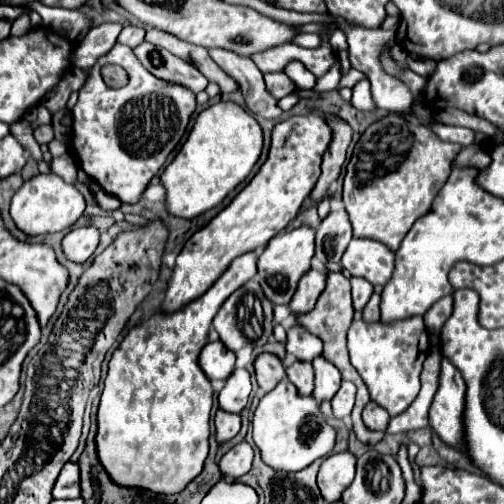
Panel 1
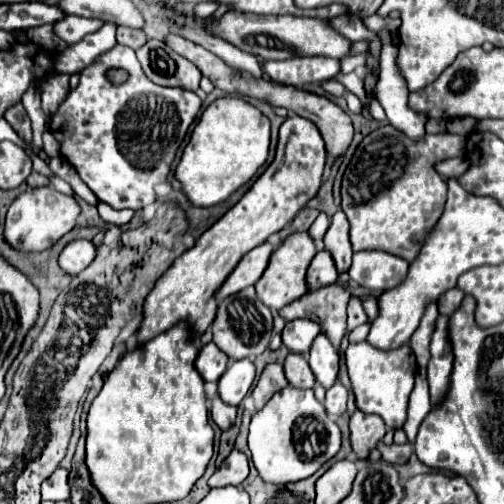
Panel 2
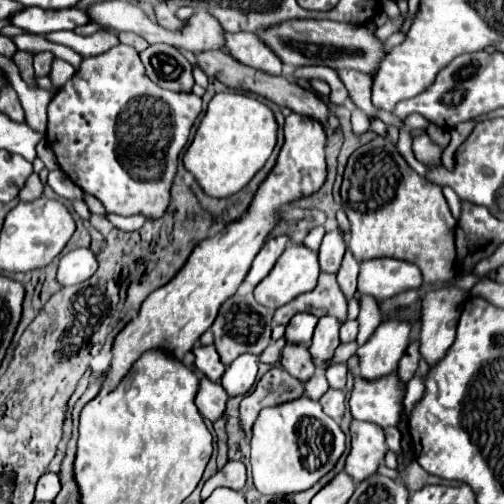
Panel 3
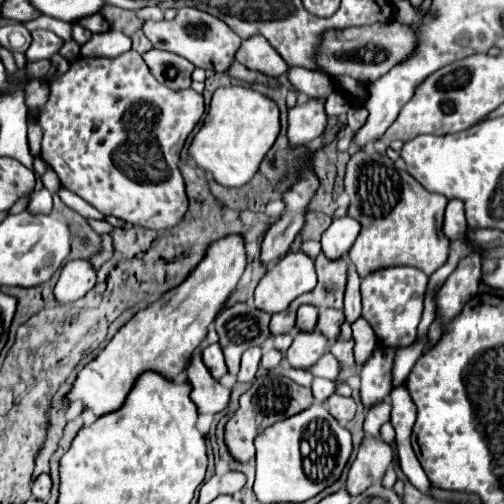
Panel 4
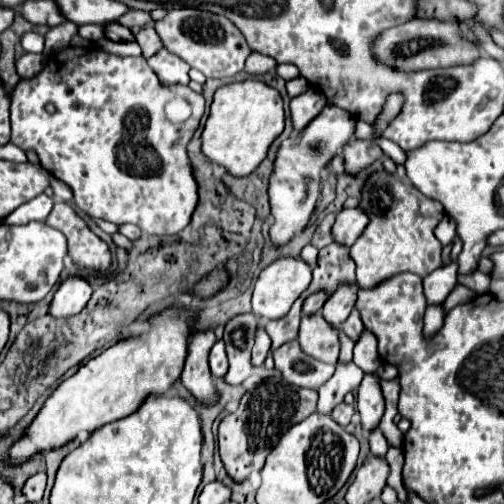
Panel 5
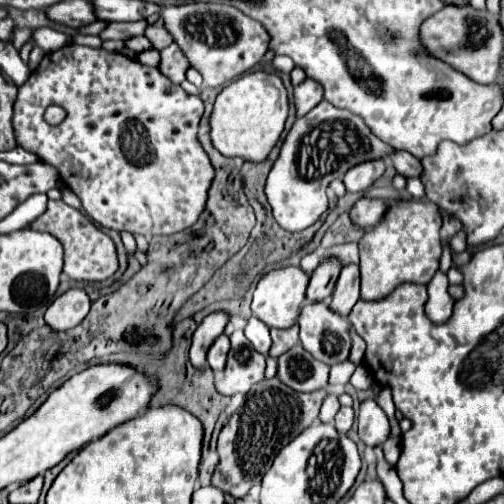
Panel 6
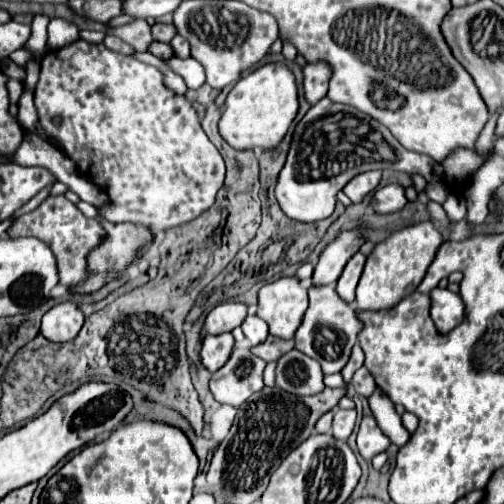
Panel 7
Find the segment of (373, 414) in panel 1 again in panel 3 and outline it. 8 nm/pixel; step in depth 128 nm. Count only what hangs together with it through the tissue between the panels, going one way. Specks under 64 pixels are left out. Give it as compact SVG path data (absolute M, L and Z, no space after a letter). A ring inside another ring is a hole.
M354 420L350 426L352 448L346 458L346 474L358 484L378 472L388 446L384 442L384 432L380 426Z

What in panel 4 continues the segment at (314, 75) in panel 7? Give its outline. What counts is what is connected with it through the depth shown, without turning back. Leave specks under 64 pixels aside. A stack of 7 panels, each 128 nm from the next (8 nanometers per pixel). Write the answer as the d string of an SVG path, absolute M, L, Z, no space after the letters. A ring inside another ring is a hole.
M308 98L288 108L288 138L292 146L304 146L320 138L326 124L324 100L320 98Z

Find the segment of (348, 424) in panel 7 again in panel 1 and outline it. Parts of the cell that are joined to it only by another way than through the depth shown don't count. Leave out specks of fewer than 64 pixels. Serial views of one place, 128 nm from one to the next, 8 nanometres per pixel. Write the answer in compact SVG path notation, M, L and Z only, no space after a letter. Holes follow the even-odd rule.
M342 382L340 390L334 394L332 398L332 412L336 418L348 418L352 408L354 408L354 396L356 396L356 388L352 382Z

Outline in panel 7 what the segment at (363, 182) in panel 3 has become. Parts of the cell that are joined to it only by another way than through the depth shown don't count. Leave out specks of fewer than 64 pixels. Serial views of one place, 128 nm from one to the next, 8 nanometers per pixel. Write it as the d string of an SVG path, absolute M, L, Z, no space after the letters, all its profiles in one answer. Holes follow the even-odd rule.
M428 222L398 230L388 240L380 242L366 260L362 278L356 288L354 306L358 310L378 312L378 310L388 310L406 296L410 296L426 276L426 270L432 264L440 244L442 244L442 234L436 230L434 224Z

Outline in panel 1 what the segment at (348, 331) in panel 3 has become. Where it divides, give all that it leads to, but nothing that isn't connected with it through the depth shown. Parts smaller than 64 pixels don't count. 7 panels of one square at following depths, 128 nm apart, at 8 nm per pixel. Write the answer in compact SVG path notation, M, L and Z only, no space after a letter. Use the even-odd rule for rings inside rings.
M352 278L352 306L354 312L360 312L366 302L372 296L372 284L368 284L368 280L360 280L360 278Z

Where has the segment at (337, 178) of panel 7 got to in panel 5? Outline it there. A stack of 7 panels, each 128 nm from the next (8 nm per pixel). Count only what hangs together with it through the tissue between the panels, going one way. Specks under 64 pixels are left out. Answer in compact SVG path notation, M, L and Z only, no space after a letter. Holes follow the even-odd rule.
M326 104L314 120L308 122L308 128L292 134L280 144L274 172L270 174L268 182L268 198L272 216L276 218L274 226L270 228L270 238L276 244L286 244L298 230L302 232L304 226L308 226L310 216L316 208L316 200L320 196L320 172L330 164L330 160L348 144L354 140L356 130L356 118L350 112L344 112L332 104Z

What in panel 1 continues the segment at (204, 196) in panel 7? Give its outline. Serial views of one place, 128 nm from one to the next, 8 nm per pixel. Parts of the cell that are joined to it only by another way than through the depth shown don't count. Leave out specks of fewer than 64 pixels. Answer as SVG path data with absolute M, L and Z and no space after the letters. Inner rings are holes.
M116 44L108 54L104 54L88 72L88 78L84 86L80 88L80 96L76 106L72 108L72 134L70 134L70 148L80 164L80 168L94 178L104 192L116 196L124 204L136 204L148 182L160 174L160 170L166 166L168 156L174 152L174 148L180 144L186 126L190 122L192 112L196 110L196 96L188 92L188 88L180 88L178 84L164 84L160 78L152 76L140 60L134 56L130 46ZM104 64L120 64L128 70L130 82L128 86L114 90L108 88L100 76L100 68Z

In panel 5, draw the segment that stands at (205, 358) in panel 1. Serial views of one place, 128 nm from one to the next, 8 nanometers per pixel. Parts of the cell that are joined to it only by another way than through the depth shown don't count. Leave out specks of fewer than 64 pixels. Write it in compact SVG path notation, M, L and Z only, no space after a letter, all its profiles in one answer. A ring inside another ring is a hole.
M218 340L212 350L210 350L210 370L214 376L224 376L228 370L228 360L226 360L226 350L224 350L224 342Z

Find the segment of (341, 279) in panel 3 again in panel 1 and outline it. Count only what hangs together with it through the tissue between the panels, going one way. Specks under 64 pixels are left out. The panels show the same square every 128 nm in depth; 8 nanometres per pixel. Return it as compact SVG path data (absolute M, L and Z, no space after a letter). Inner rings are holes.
M346 210L330 212L316 232L316 258L320 262L340 262L352 240L352 226Z

